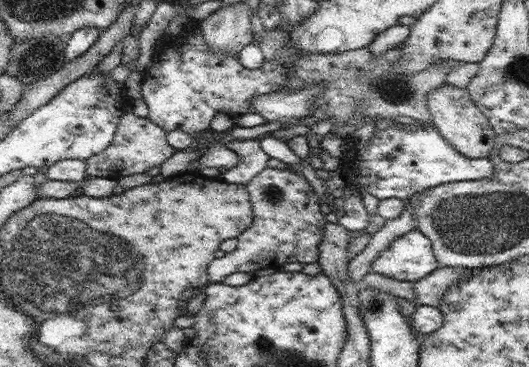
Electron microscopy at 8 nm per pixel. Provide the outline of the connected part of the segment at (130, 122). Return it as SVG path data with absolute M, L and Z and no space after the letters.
M127 112L115 130L113 142L97 156L91 156L85 162L85 174L87 178L107 178L107 180L119 180L125 176L145 174L153 166L161 166L165 160L169 160L177 150L167 144L167 132L153 124L149 118L139 118L133 112Z

